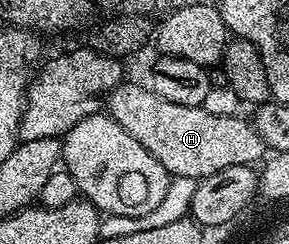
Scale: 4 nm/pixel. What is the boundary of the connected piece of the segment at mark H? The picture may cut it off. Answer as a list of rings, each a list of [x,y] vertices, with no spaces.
[[[124,82],[118,84],[105,97],[105,112],[121,126],[128,134],[133,134],[161,166],[172,177],[184,176],[190,182],[198,182],[209,174],[217,174],[217,170],[225,170],[225,166],[241,166],[242,164],[258,165],[264,159],[265,145],[263,139],[257,134],[254,123],[243,116],[230,116],[221,118],[217,114],[209,114],[199,106],[181,106],[157,94],[146,83]]]

